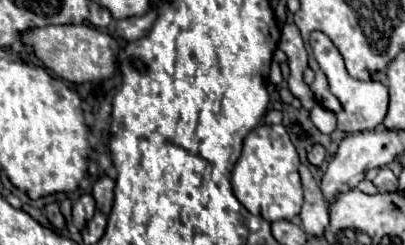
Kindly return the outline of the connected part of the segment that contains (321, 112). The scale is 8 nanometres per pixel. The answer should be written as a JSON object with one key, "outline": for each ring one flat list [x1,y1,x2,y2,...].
{"outline":[[316,104,312,110,310,110,310,118,314,122,314,126,322,132,322,134,332,134,336,130,336,116,334,112,326,110,324,106]]}

